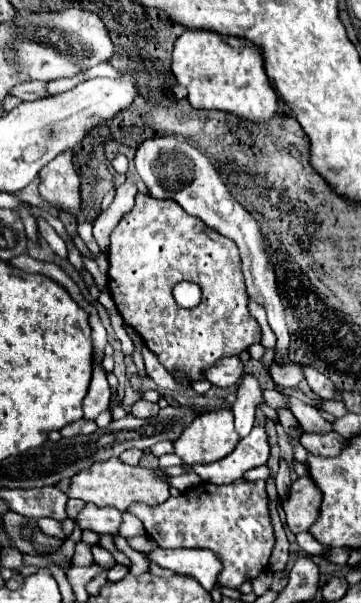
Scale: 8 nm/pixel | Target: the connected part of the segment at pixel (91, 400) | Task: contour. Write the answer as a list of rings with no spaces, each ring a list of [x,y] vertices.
[[[94,361],[94,375],[88,389],[88,395],[84,397],[84,419],[96,421],[96,417],[106,411],[110,405],[110,387],[106,381],[106,375],[102,367]]]

